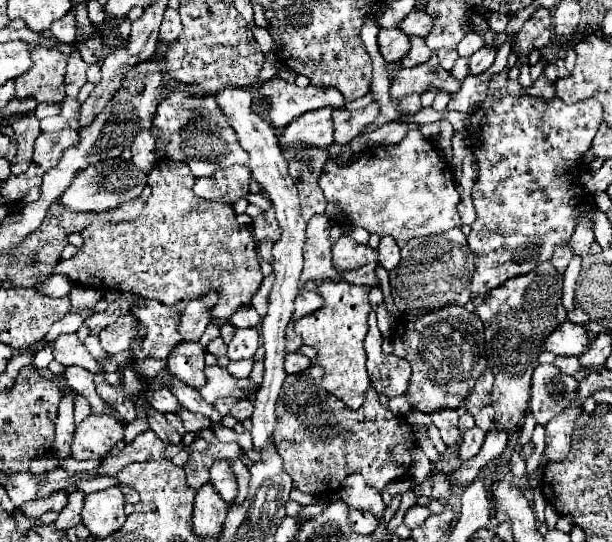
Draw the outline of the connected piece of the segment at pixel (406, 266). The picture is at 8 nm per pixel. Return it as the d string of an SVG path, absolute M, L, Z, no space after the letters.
M459 227L433 237L417 237L401 249L401 263L389 273L391 295L397 309L407 315L425 315L447 305L465 305L471 299L473 271L475 255Z

